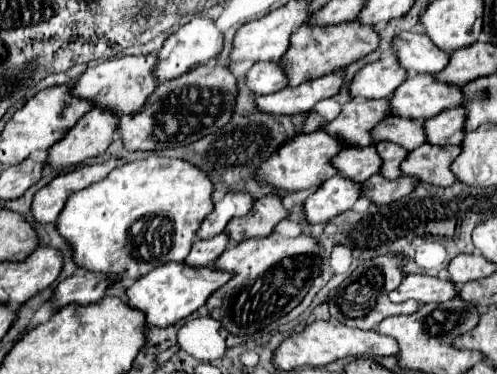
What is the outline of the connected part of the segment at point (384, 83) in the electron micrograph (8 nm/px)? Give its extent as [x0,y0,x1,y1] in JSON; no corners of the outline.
[350,54,406,98]

